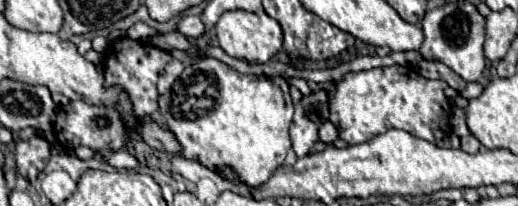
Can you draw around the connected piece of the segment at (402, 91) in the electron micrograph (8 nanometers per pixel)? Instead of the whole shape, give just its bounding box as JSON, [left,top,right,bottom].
[329,65,451,145]

